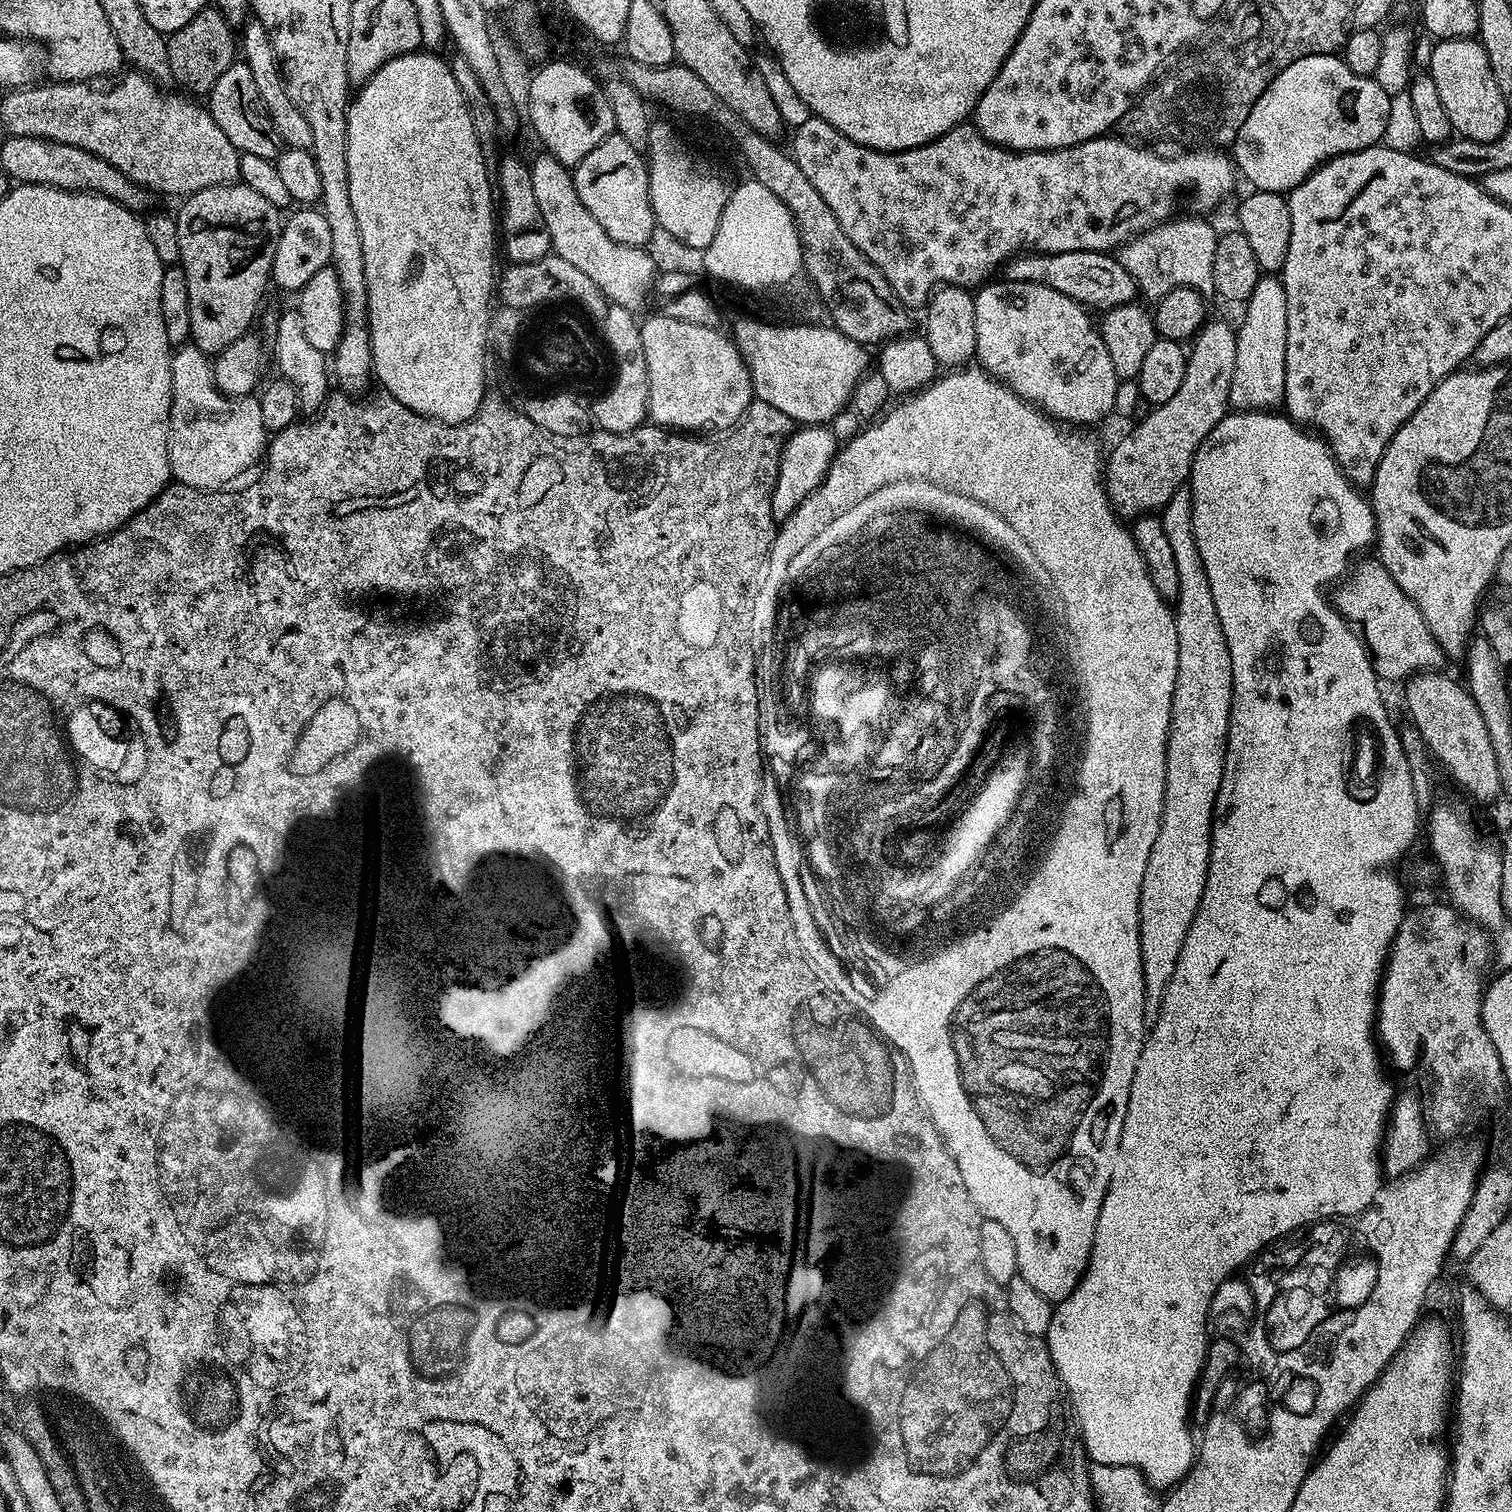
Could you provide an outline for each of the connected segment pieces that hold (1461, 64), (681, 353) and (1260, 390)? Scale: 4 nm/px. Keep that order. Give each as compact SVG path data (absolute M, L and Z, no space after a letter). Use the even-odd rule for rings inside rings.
M1479 39L1436 42L1427 71L1434 86L1438 86L1453 133L1466 140L1490 142L1510 127L1510 113L1506 110L1506 102L1502 102L1502 90L1498 90L1498 82L1494 82L1486 50Z
M653 314L648 321L645 319L641 323L642 350L646 354L648 371L648 415L653 425L683 430L688 434L712 434L715 428L735 428L747 413L754 399L748 367L736 343L718 329L716 326L680 322L678 318L659 314Z
M1261 275L1254 294L1246 301L1244 325L1236 333L1234 378L1229 405L1238 412L1276 410L1284 403L1286 390L1286 290L1283 279Z

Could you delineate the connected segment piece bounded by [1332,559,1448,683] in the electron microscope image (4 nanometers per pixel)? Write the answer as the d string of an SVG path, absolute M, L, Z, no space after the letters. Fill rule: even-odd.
M1372 560L1355 565L1346 582L1335 589L1332 601L1345 620L1364 628L1362 639L1371 654L1377 677L1381 681L1401 683L1426 671L1441 671L1448 657L1430 633L1422 612L1406 597L1383 564Z

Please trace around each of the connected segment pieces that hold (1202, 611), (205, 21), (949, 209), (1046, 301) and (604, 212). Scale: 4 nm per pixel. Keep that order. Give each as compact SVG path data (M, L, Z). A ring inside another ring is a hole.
M1185 486L1176 491L1174 498L1170 498L1170 502L1163 508L1160 521L1172 547L1174 563L1178 565L1178 594L1174 601L1178 630L1178 678L1174 686L1166 754L1164 813L1160 833L1154 842L1154 850L1150 850L1150 858L1146 862L1146 870L1140 883L1140 949L1144 959L1144 983L1149 989L1156 990L1163 989L1172 977L1208 881L1208 859L1212 849L1212 811L1224 773L1228 719L1232 709L1230 650L1226 650L1226 634L1222 634L1222 622L1218 622L1218 610L1214 606L1214 594L1210 594L1210 578L1206 578L1206 566L1202 566L1202 554L1198 554L1198 542L1194 538L1191 487Z
M214 6L203 8L194 14L194 18L190 18L182 30L167 37L171 79L177 80L181 89L189 88L184 89L189 93L211 92L214 82L218 82L218 78L222 78L222 74L226 74L228 67L237 59L238 36L232 32L235 32L233 25L228 24L224 15Z
M812 116L806 122L802 122L802 126L794 129L791 135L790 155L798 162L802 174L806 174L806 178L810 178L810 183L814 185L814 190L818 190L818 194L822 194L826 206L830 206L830 210L834 210L834 218L838 218L838 226L842 226L842 230L846 230L846 238L850 238L850 242L854 242L854 246L858 246L858 250L862 250L864 257L886 278L897 301L908 310L923 309L931 299L932 293L941 285L956 285L967 290L983 285L991 277L988 275L996 267L997 271L1013 256L1034 252L1069 252L1070 250L1111 253L1127 244L1133 237L1137 237L1165 221L1171 221L1174 216L1172 211L1182 207L1183 204L1185 213L1197 218L1207 217L1207 212L1214 211L1235 190L1236 178L1238 180L1238 172L1233 161L1223 151L1184 150L1181 151L1181 156L1159 156L1152 149L1155 147L1141 146L1128 138L1119 140L1116 134L1095 136L1093 140L1075 144L1072 148L1056 148L1053 152L1012 152L1009 148L1000 148L997 144L991 144L975 126L965 122L958 125L957 128L950 129L945 136L939 136L936 140L930 141L929 144L923 144L917 148L907 148L905 152L880 152L876 148L867 148L846 138L846 134L834 130L834 126L830 126L830 122Z
M1009 280L992 283L985 283L974 296L975 359L979 367L995 380L1002 381L1011 392L1065 425L1096 424L1113 415L1116 412L1114 394L1120 380L1114 362L1110 362L1110 350L1106 350L1106 342L1100 337L1099 327L1088 317L1091 316L1089 309L1074 302L1074 298L1066 298L1066 294L1058 294L1058 290L1050 290L1050 286Z
M618 135L607 136L582 162L578 162L572 172L574 186L578 190L578 198L582 198L582 206L594 214L598 226L614 238L614 242L629 244L635 248L647 245L652 231L658 225L648 193L648 166L641 149L630 146L626 138Z

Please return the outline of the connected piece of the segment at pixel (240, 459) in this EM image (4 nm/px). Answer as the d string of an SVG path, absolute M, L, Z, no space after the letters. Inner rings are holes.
M189 342L177 347L172 353L172 421L168 423L168 461L172 467L172 480L178 484L185 484L191 488L197 488L203 492L222 492L225 490L239 490L253 483L254 476L248 471L259 465L266 456L266 445L269 443L270 433L262 422L262 406L255 395L250 396L227 396L218 388L212 373L212 360L209 353L203 352L195 344Z

